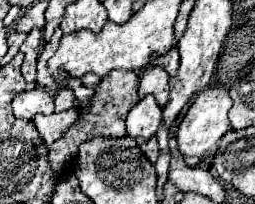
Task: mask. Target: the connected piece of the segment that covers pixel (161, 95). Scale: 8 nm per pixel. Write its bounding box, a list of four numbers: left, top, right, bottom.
[138,67,170,107]

